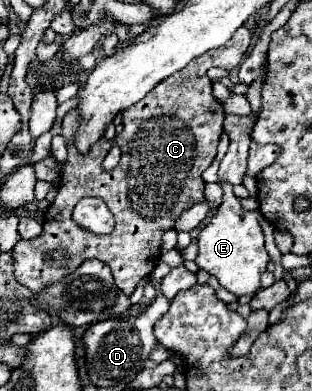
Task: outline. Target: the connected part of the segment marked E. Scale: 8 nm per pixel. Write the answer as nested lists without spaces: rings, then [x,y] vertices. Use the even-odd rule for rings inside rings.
[[[221,181],[223,203],[215,211],[209,225],[199,233],[199,255],[195,263],[199,269],[211,273],[227,291],[235,295],[255,295],[261,289],[261,273],[267,271],[269,255],[265,251],[263,231],[259,225],[259,211],[243,211],[239,199],[233,195],[233,186]]]

